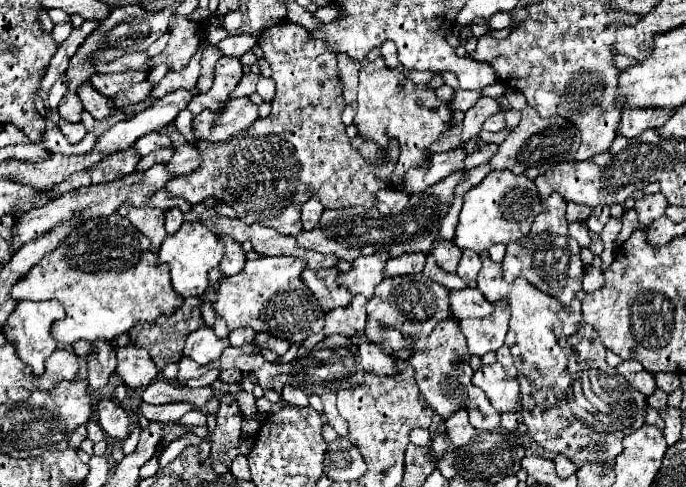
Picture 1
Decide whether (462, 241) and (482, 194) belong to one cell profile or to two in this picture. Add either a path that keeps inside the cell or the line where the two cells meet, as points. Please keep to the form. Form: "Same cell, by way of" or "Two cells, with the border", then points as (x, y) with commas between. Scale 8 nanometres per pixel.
Same cell, by way of (476, 227)

